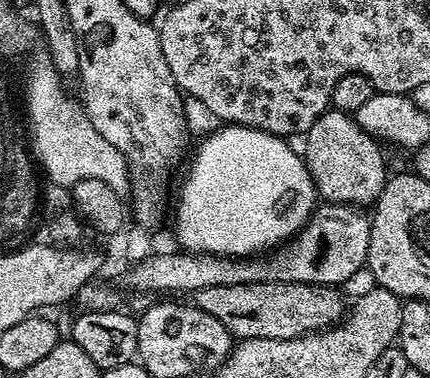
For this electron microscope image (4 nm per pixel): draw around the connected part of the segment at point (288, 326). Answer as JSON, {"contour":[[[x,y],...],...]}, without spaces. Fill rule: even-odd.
{"contour":[[[246,282],[245,284],[213,284],[213,288],[194,291],[193,304],[201,312],[209,312],[221,320],[232,339],[268,338],[289,340],[302,334],[325,330],[345,318],[345,298],[334,286],[312,286],[310,282]]]}

